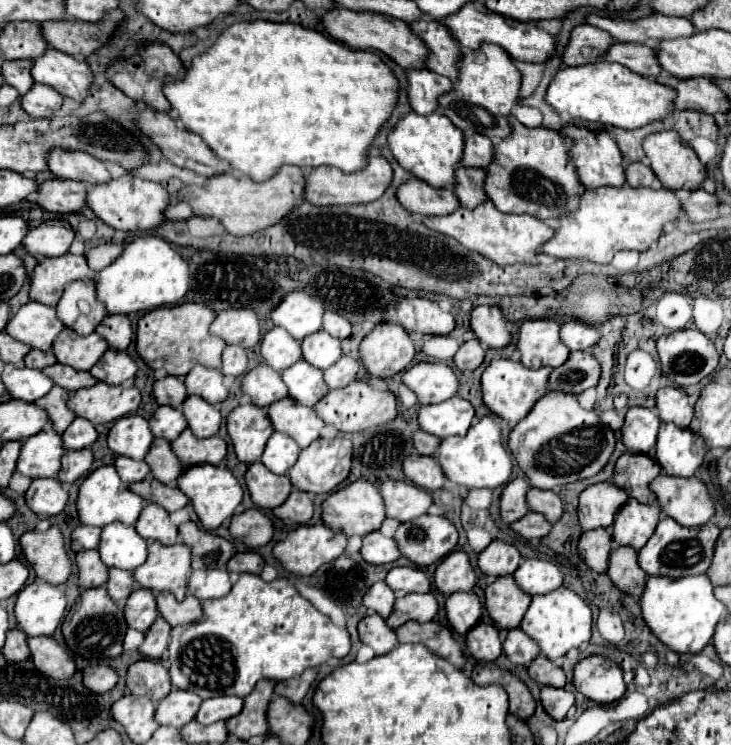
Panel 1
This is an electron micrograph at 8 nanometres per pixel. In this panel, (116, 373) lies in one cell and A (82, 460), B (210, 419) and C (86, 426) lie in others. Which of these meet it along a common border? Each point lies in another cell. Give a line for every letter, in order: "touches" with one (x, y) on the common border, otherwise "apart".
A: apart
B: apart
C: apart

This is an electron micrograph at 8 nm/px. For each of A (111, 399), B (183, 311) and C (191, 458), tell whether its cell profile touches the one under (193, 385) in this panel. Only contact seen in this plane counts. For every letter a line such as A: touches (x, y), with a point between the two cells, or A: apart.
A: apart
B: touches (200, 364)
C: apart

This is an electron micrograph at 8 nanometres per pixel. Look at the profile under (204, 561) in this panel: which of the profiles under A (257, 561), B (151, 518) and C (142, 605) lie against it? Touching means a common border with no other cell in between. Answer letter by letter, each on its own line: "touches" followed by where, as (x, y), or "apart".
A: touches (229, 560)
B: touches (178, 533)
C: apart

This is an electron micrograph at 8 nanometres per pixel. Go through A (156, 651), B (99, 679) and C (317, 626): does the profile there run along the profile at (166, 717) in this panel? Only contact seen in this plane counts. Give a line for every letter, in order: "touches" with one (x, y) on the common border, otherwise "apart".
A: apart
B: apart
C: touches (189, 690)

